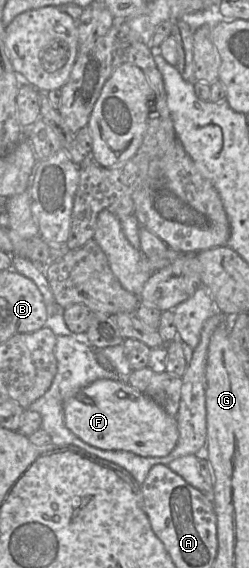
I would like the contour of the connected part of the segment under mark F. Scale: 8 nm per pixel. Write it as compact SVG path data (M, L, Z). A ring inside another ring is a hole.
M98 379L90 383L64 402L63 411L70 431L103 450L164 457L174 449L179 438L176 418L168 415L152 398L121 380Z

